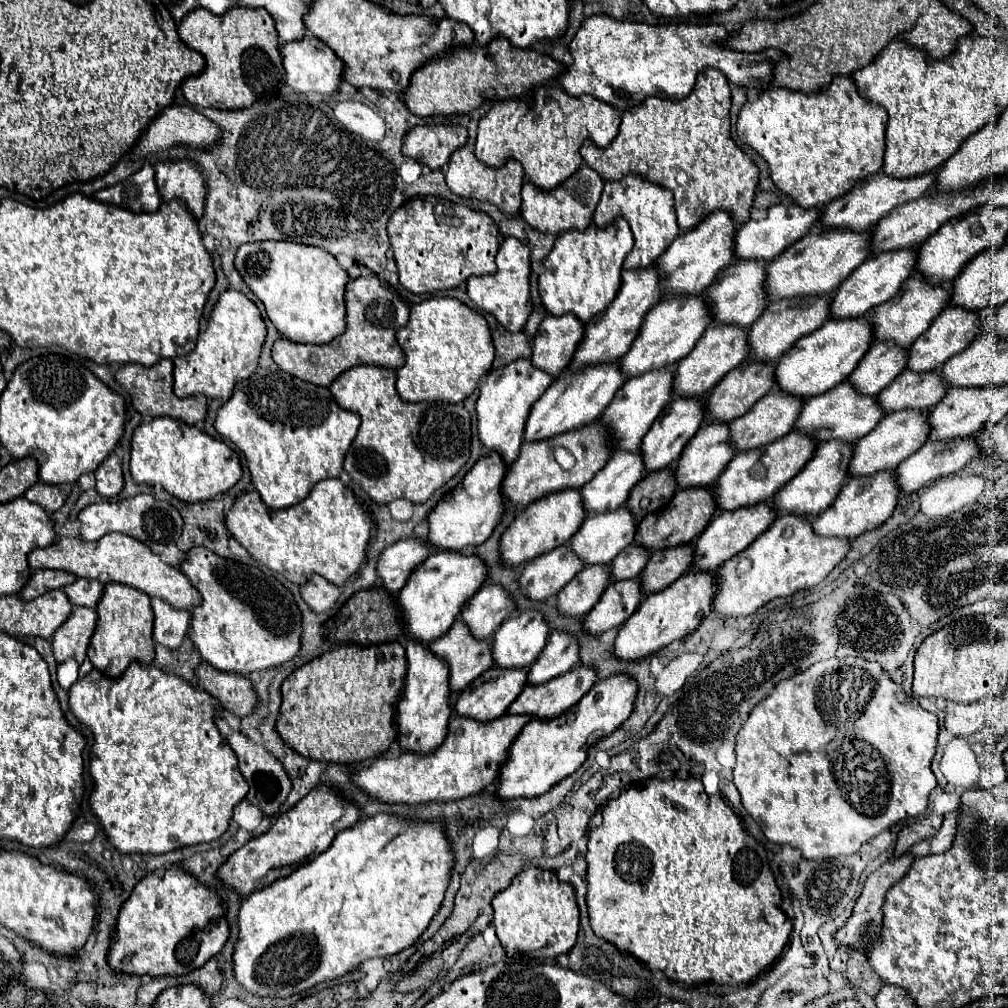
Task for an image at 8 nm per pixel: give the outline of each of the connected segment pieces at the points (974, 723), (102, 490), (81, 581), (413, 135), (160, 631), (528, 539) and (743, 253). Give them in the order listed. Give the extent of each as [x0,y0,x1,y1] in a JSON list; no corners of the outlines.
[[945,702,985,736],[97,454,123,498],[65,578,103,608],[401,124,467,170],[151,598,191,648],[501,488,587,566],[735,204,821,260]]

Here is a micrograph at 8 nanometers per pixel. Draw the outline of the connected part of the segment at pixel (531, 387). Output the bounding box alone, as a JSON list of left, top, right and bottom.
[477,358,555,464]

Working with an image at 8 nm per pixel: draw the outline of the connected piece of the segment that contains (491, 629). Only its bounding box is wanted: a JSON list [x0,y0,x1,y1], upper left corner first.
[459,584,515,638]

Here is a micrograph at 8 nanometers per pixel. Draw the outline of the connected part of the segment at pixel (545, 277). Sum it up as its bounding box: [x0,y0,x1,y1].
[539,216,633,322]

